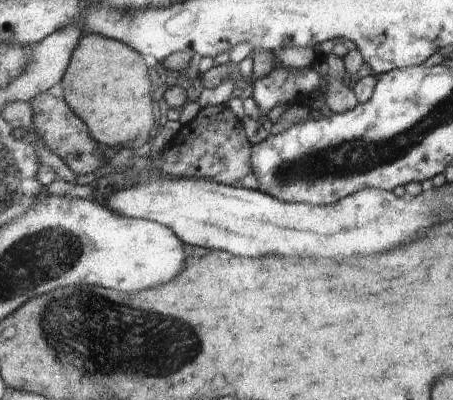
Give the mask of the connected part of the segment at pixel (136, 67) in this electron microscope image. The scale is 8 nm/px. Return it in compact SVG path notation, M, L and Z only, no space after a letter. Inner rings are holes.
M84 33L75 48L66 75L61 80L63 99L85 122L90 136L104 150L137 140L137 146L149 140L155 124L151 104L149 70L139 52L122 41L95 33Z

